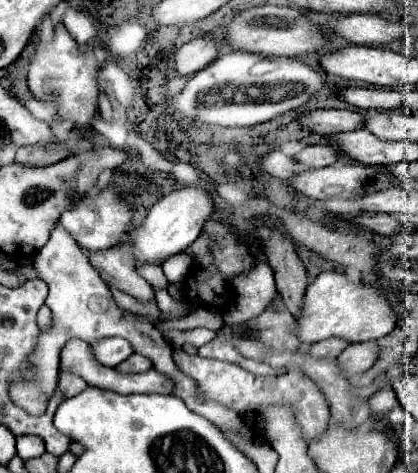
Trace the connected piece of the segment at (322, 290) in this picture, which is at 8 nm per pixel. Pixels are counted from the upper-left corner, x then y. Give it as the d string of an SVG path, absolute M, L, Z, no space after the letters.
M322 272L308 288L302 300L302 310L296 320L296 338L302 344L316 344L328 338L340 338L350 344L378 340L392 332L398 324L396 312L384 296L366 284L354 284L338 272Z

